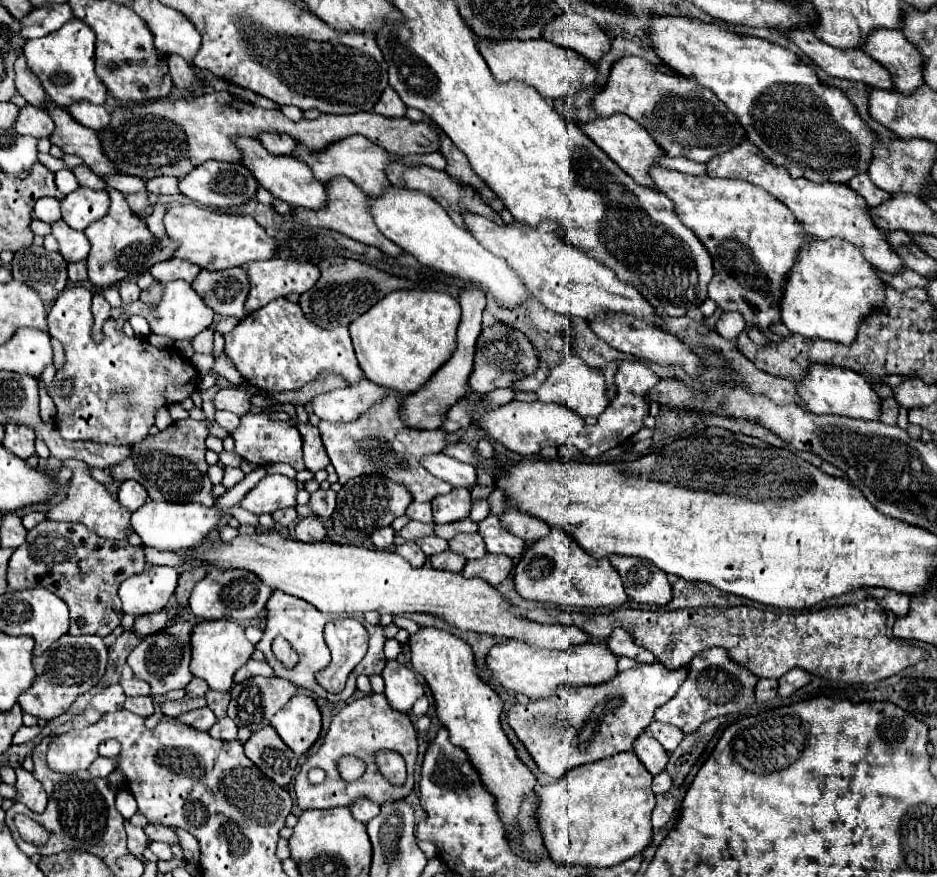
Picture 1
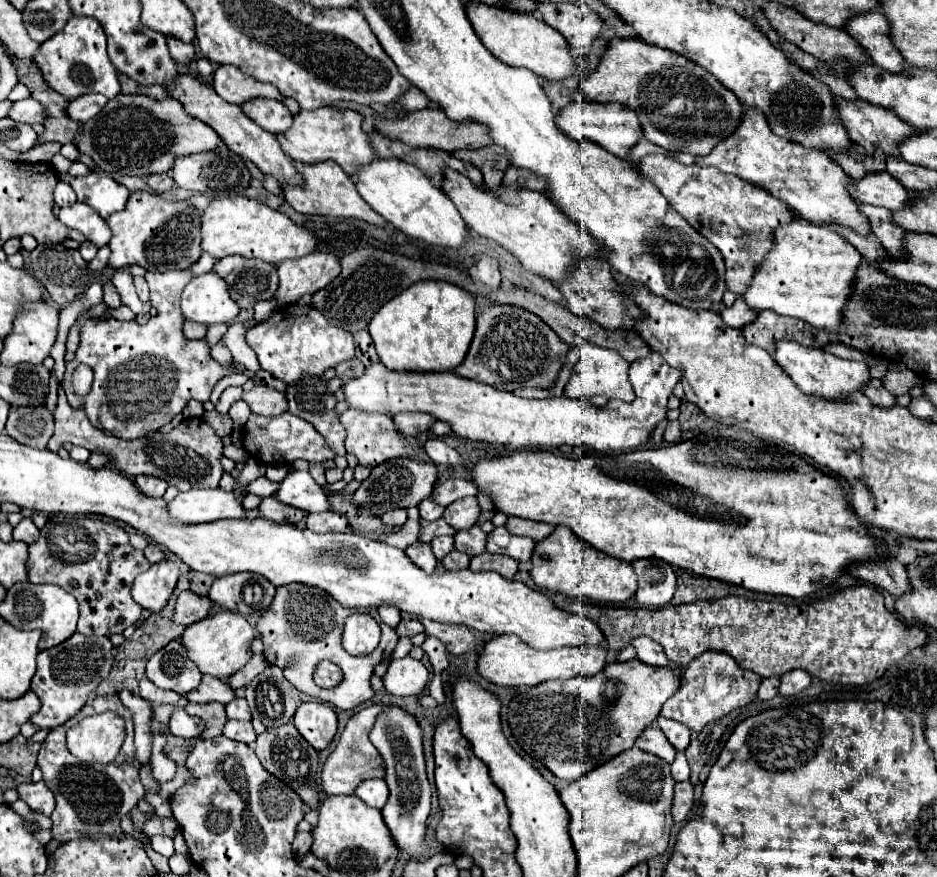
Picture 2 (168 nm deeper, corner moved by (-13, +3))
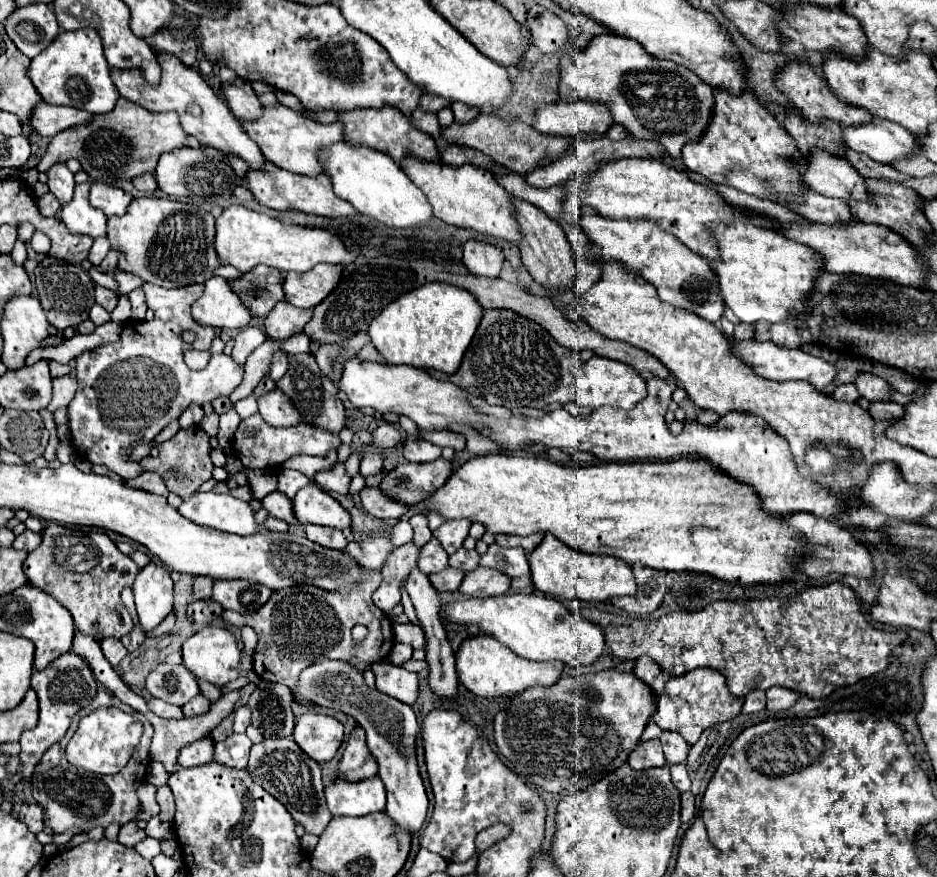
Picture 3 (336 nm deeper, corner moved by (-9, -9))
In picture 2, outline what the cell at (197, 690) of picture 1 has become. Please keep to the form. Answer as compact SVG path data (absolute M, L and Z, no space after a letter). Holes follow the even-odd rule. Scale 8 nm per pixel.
M204 675L202 683L194 691L186 693L186 699L194 701L194 703L212 703L212 701L218 701L218 703L226 705L234 697L236 697L236 693L224 681L220 681L216 677L210 677L210 675Z

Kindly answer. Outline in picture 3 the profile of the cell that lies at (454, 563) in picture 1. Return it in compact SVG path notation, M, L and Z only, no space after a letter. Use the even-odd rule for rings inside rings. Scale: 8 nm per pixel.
M446 567L440 573L430 575L430 583L436 591L456 591L464 579L464 571L458 571L454 567Z

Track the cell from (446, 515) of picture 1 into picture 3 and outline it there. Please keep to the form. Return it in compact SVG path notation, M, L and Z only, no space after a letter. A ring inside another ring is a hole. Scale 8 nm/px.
M452 519L452 521L446 521L442 523L436 531L434 531L434 537L442 543L442 547L446 549L446 553L454 553L462 547L462 541L468 537L468 531L470 531L470 521L468 519Z

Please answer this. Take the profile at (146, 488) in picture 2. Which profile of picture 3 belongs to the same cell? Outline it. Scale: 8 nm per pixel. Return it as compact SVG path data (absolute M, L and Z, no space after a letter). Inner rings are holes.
M142 473L142 475L134 477L134 479L128 479L126 483L128 483L128 487L142 489L142 491L148 491L148 493L154 493L154 495L168 497L168 489L166 489L164 481L156 473Z

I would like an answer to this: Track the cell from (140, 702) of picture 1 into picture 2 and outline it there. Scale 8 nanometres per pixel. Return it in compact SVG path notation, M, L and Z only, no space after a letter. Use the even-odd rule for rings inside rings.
M176 709L172 713L172 719L170 719L170 731L176 737L192 739L192 737L198 737L204 731L204 721L188 715L184 709Z

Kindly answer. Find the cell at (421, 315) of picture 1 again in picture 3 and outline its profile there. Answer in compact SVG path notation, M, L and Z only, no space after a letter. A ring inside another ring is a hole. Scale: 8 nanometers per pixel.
M426 283L422 285L422 289L414 289L414 293L406 293L406 297L398 297L394 305L388 305L374 319L374 325L370 325L368 335L388 365L412 365L418 369L436 369L452 375L458 371L462 363L464 351L468 349L476 333L480 317L482 317L482 307L464 289L454 289L452 285L442 285L442 283Z

